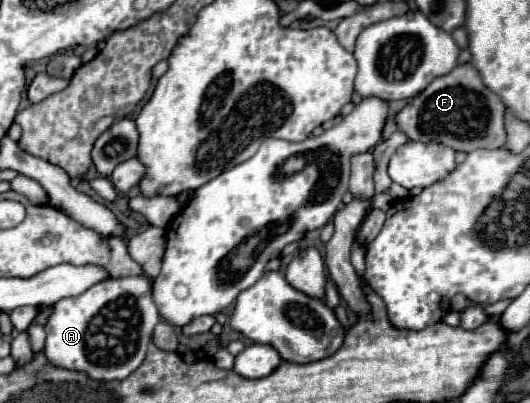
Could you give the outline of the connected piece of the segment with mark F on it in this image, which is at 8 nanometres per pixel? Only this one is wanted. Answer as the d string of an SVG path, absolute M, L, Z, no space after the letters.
M457 65L449 75L433 79L425 91L421 91L399 115L397 115L397 125L399 129L411 139L411 141L423 141L423 143L443 143L455 151L475 151L479 147L483 149L499 149L505 145L505 125L503 125L503 115L505 115L505 105L501 99L489 91L483 81L479 71L471 65Z

